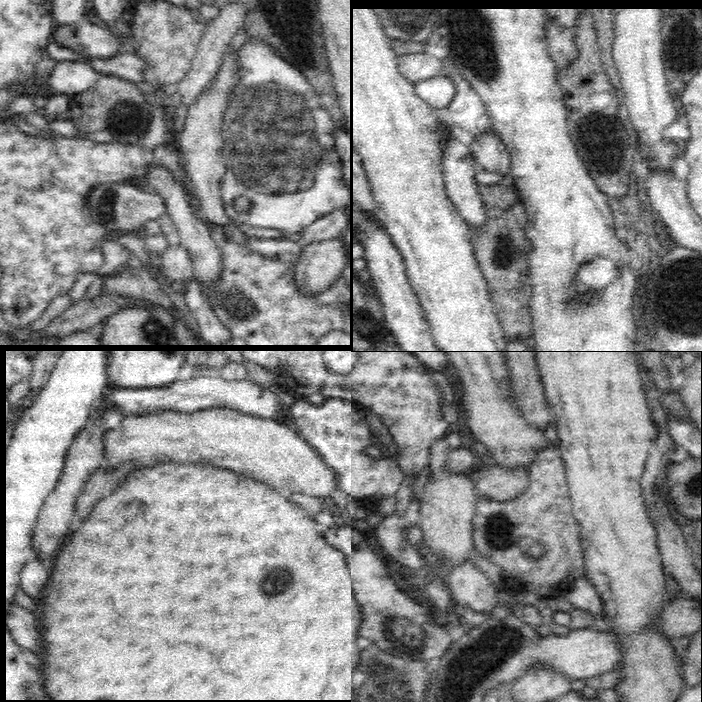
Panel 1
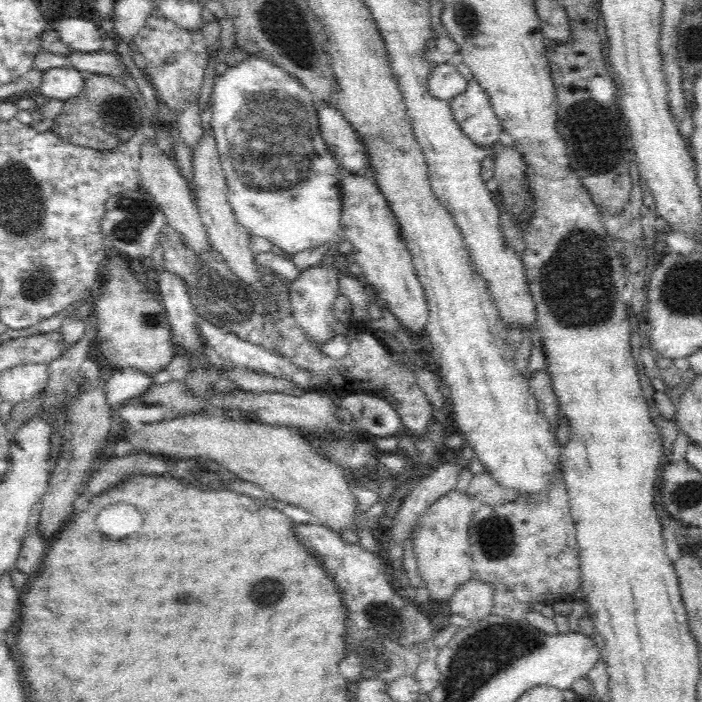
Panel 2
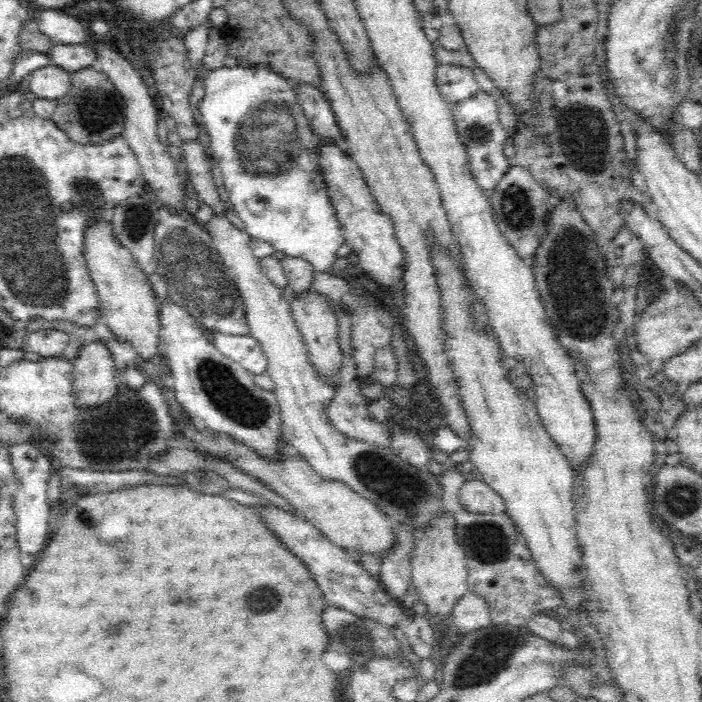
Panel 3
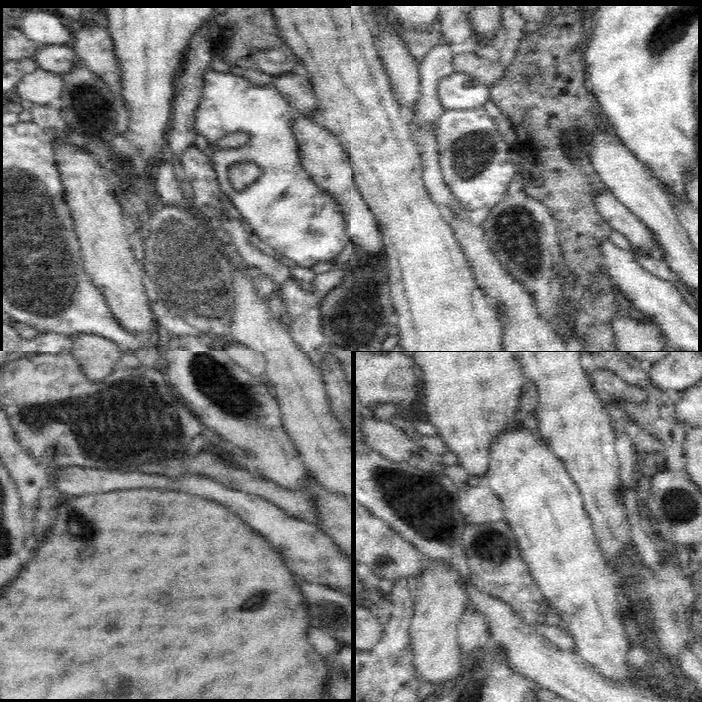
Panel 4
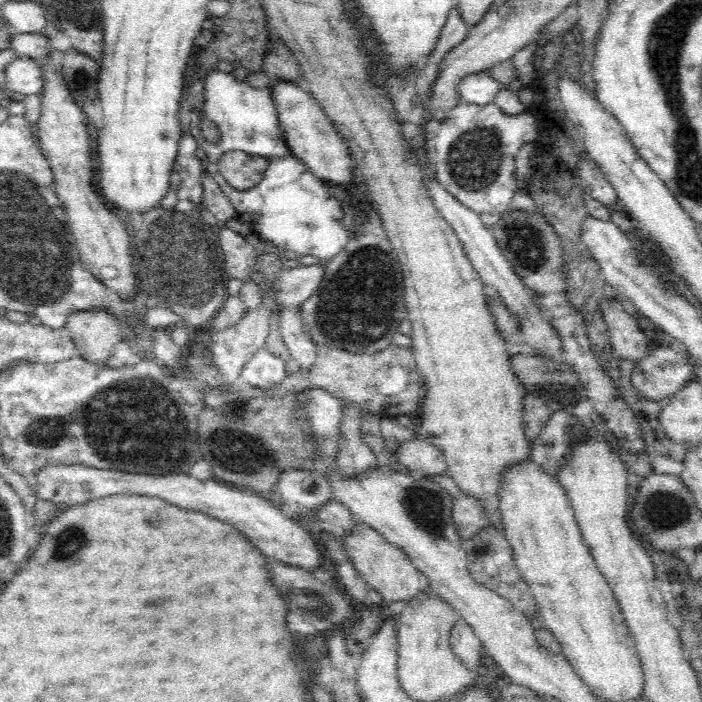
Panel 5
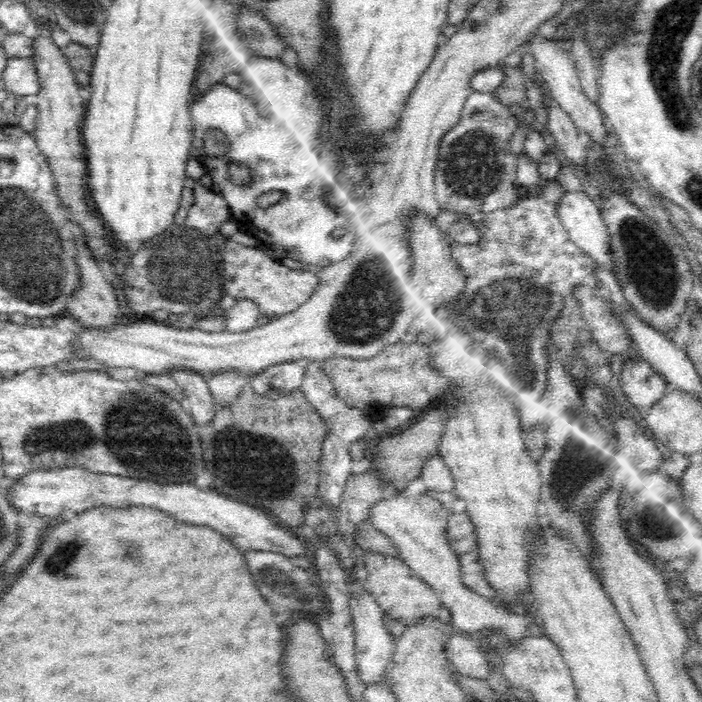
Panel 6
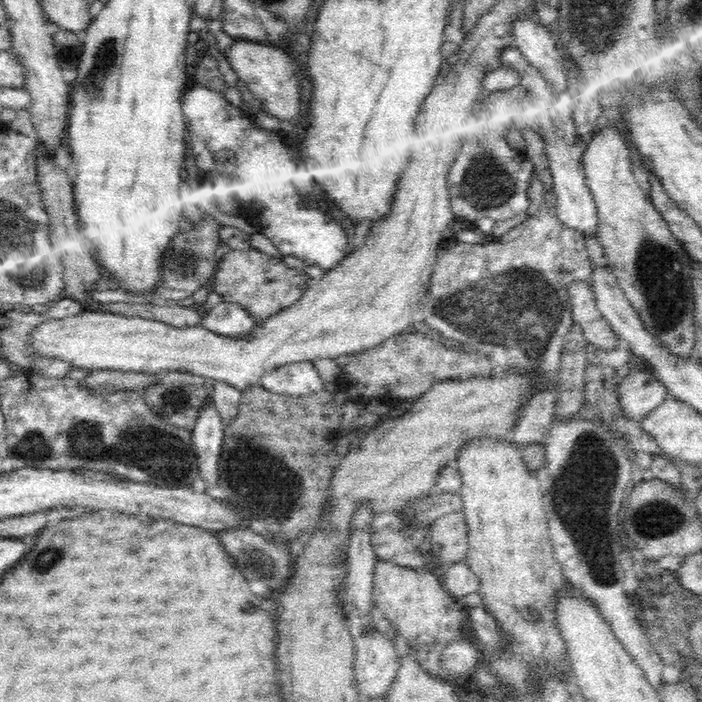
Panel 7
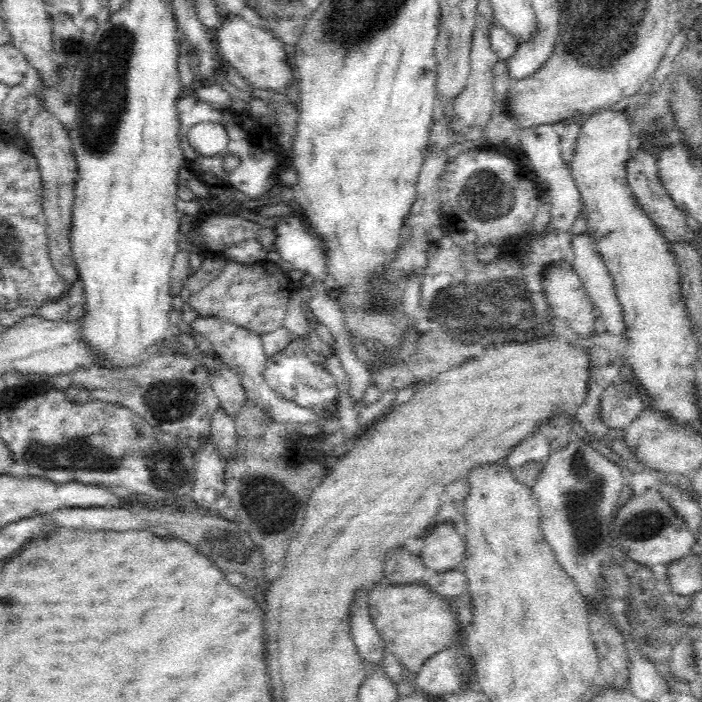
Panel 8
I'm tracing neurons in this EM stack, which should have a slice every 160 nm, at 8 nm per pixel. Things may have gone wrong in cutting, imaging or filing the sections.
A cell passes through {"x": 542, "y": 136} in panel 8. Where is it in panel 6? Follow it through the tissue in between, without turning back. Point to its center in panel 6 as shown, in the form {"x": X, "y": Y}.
{"x": 579, "y": 215}

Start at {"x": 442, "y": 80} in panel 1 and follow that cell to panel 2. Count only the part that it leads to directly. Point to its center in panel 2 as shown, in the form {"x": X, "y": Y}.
{"x": 447, "y": 83}

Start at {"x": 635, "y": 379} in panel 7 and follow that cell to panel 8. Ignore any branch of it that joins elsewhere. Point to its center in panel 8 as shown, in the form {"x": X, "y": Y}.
{"x": 619, "y": 405}

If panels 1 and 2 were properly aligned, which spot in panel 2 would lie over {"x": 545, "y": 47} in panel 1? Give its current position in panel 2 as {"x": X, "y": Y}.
{"x": 544, "y": 38}

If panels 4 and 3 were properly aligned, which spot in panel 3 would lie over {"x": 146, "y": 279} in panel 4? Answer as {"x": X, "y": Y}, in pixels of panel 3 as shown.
{"x": 144, "y": 271}

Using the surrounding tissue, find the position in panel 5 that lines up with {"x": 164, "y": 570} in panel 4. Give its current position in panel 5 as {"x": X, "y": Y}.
{"x": 165, "y": 574}

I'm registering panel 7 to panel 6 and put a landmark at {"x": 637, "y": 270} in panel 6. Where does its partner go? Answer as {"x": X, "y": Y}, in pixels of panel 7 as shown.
{"x": 645, "y": 273}

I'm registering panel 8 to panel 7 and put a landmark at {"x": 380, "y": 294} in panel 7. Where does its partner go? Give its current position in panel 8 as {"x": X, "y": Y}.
{"x": 376, "y": 295}

